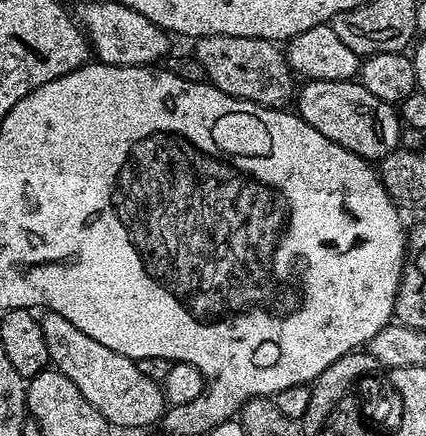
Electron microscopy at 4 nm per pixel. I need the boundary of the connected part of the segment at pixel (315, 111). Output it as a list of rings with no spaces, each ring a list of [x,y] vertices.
[[[355,79],[326,82],[325,80],[309,80],[305,88],[295,93],[295,111],[318,134],[326,134],[330,142],[338,142],[346,150],[369,162],[379,162],[386,154],[390,154],[402,140],[402,121],[393,105],[382,102],[382,98],[374,98],[370,90],[366,90]]]

